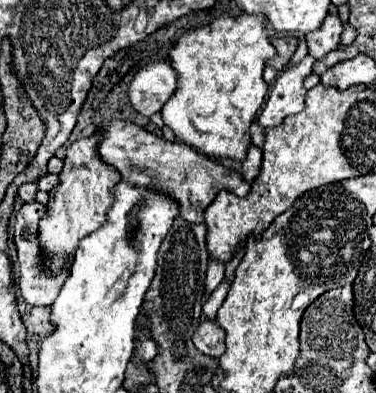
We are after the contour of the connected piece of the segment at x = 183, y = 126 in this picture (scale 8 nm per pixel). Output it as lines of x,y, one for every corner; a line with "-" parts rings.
220,16
212,24
180,36
178,44
170,50
172,66
178,72
178,90
160,110
164,124
172,128
180,142
192,146
194,150
210,158
232,158
242,162
242,158
246,158
248,148
252,146
250,124
254,122
256,112
260,110
268,92
268,84
262,78
262,70
266,66
266,60
274,54
276,50
270,44
264,28
264,16

